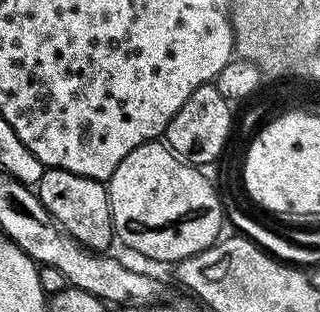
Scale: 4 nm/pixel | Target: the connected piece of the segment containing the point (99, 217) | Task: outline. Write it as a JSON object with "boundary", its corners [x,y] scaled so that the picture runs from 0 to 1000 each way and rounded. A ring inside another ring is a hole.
{"boundary":[[[141,542],[122,593],[119,619],[128,654],[169,692],[169,705],[244,782],[291,808],[325,808],[338,785],[356,776],[350,731],[350,670],[338,638],[338,603],[325,583],[309,583],[269,564],[244,564],[203,545]]]}

